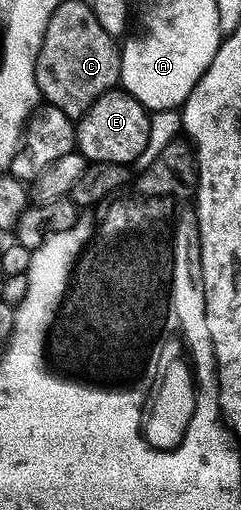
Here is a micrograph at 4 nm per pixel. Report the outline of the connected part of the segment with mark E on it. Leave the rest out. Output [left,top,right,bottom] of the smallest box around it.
[75,89,151,165]

